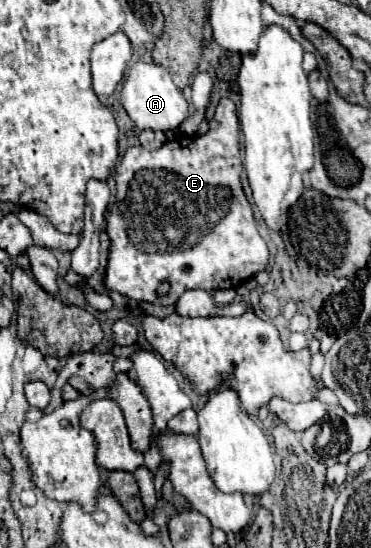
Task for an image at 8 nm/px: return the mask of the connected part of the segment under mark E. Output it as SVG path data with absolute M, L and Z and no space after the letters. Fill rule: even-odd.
M229 98L219 100L207 134L181 136L165 142L159 150L145 150L143 146L129 148L115 170L115 196L121 196L121 208L119 200L115 204L121 222L117 226L107 226L105 230L111 242L105 270L105 288L137 302L173 306L185 290L201 288L211 292L221 288L237 288L255 272L263 270L269 260L269 250L257 232L253 210L243 194L239 182L241 170L237 106ZM161 280L171 282L171 292L167 296L157 296L155 292Z

